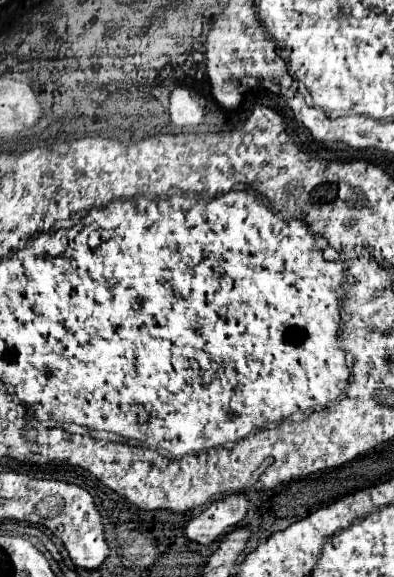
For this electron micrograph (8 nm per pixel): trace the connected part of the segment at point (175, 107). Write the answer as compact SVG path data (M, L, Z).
M175 88L169 106L171 122L179 128L197 128L203 122L203 108L191 98L189 90Z

